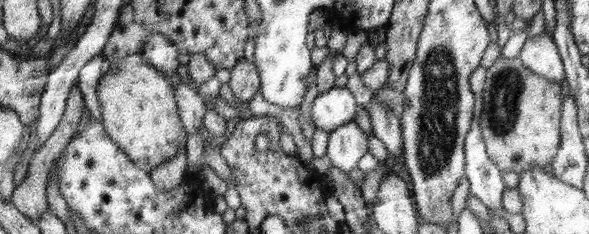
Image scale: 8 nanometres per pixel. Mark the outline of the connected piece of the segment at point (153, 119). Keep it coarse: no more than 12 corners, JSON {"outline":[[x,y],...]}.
{"outline":[[141,53],[97,88],[105,131],[150,173],[186,142],[172,79]]}

